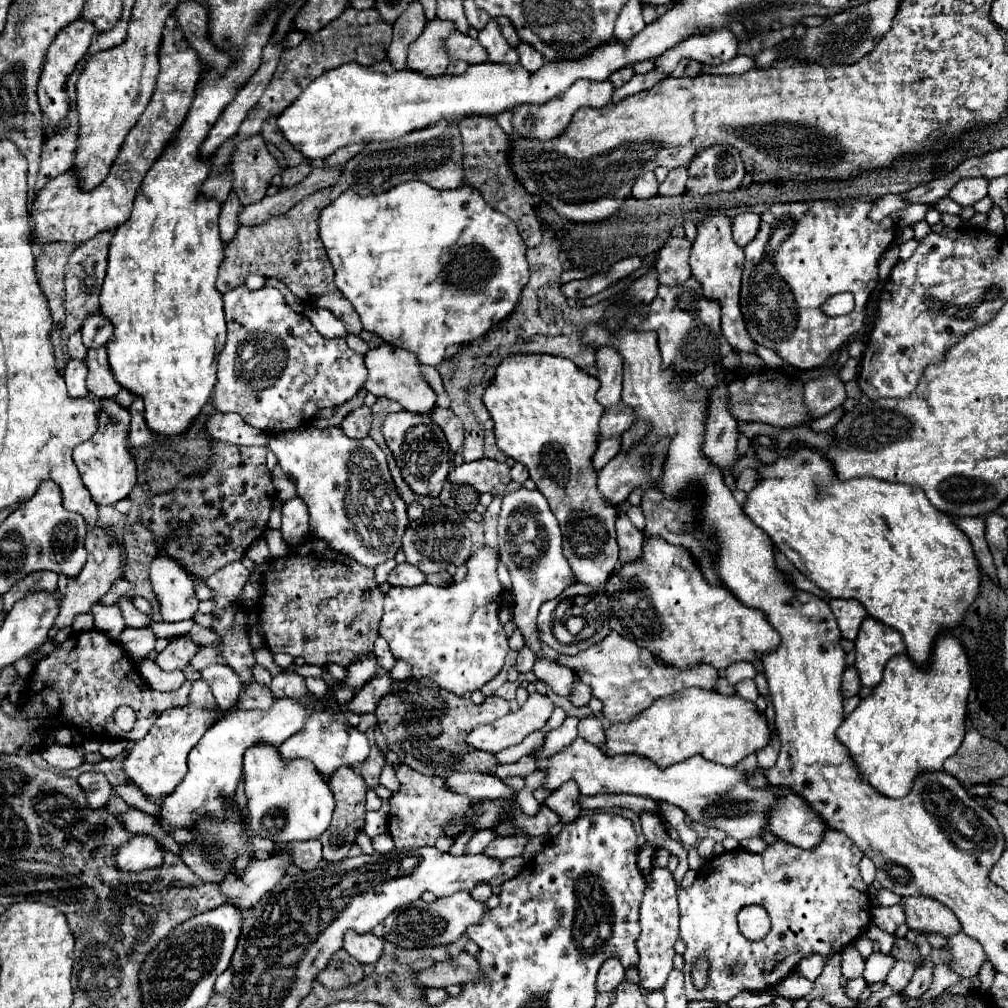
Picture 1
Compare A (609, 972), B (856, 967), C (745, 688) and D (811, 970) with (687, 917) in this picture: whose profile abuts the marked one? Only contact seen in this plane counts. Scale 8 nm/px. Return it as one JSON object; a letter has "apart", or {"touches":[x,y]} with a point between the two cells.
{"A":"apart","B":{"touches":[846,946]},"C":"apart","D":{"touches":[809,957]}}

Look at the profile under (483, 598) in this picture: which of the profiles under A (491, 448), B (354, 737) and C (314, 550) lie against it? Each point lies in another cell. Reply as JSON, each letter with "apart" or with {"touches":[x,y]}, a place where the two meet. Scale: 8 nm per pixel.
{"A":"apart","B":"apart","C":{"touches":[381,615]}}

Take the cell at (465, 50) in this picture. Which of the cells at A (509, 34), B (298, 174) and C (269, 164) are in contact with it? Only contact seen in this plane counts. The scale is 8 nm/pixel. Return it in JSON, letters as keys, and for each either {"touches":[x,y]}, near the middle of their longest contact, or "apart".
{"A":"apart","B":"apart","C":"apart"}

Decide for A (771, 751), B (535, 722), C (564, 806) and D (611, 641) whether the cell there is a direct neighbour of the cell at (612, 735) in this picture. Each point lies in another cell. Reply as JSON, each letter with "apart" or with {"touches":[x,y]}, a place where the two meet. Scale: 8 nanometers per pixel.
{"A":{"touches":[765,745]},"B":"apart","C":"apart","D":{"touches":[661,697]}}

